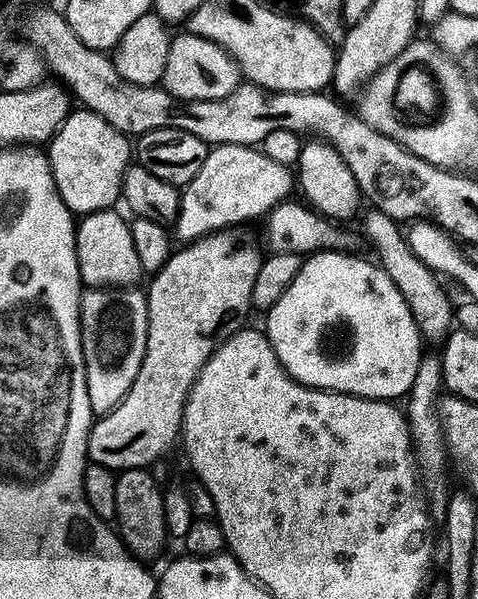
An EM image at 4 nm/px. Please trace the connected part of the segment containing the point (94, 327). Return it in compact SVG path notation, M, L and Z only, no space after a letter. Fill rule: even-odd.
M88 287L80 296L81 332L104 331L96 343L84 347L86 393L97 416L107 415L126 397L142 365L148 332L148 301L143 290L130 287ZM116 331L128 331L119 335Z

